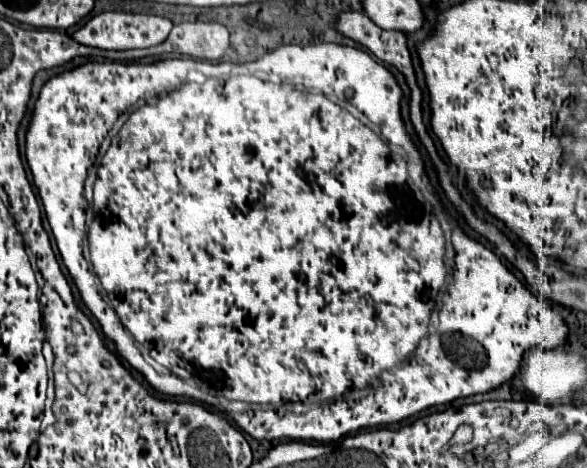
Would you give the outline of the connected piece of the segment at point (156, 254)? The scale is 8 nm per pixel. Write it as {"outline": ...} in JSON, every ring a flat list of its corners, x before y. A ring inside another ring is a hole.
{"outline":[[320,42,320,44,306,44,306,46,298,46,298,44,282,44,282,46,278,46,278,48,274,48,274,50,270,50,270,52,266,52,266,54,264,54,264,56,262,56,262,58,258,58,258,60,256,60,256,61,253,61,253,62,250,62,250,63,244,63,244,64,234,64,234,63,230,63,230,62,219,62,219,63,218,63,218,62,216,62,216,63,211,63,211,62,210,62,210,63,208,63,208,62,206,62,206,61,204,61,204,62,203,62,203,61,201,61,201,60,186,60,186,58,178,58,178,60,160,60,160,59,162,59,162,58,161,58,161,57,158,57,158,62,155,62,155,61,156,61,156,60,157,60,157,59,156,59,156,58,155,58,155,59,154,59,154,58,153,58,153,59,151,59,151,60,149,60,149,61,148,61,148,63,152,63,152,64,134,64,134,62,102,62,102,61,106,61,106,59,103,59,103,58,102,58,102,57,76,57,76,58,74,58,74,59,73,59,73,60,71,60,71,61,70,61,70,62,69,62,69,63,67,63,67,64,65,64,65,65,64,65,64,66,61,66,61,67,57,67,57,68,64,68,64,72,60,72,60,74,56,74,56,76,52,76,52,78,50,78,50,80,48,80,48,82,46,82,46,84,44,84,44,86,42,86,42,90,40,90,40,94,38,94,38,96,36,96,36,98,34,98,34,100,32,100,32,90,31,90,31,97,30,97,30,99,29,99,29,103,28,103,28,110,27,110,27,112,26,112,26,114,25,114,25,116,24,116,24,117,23,117,23,119,22,119,22,121,21,121,21,123,20,123,20,126,19,126,19,129,18,129,18,132,17,132,17,137,18,137,18,146,19,146,19,152,20,152,20,156,21,156,21,160,22,160,22,163,23,163,23,166,24,166,24,168,25,168,25,171,26,171,26,174,27,174,27,177,28,177,28,180,29,180,29,182,30,182,30,184,31,184,31,186,32,186,32,188,33,188,33,191,34,191,34,193,35,193,35,195,38,195,38,194,40,194,40,199,37,199,37,200,38,200,38,202,39,202,39,203,40,203,40,208,41,208,41,216,42,216,42,225,43,225,43,227,44,227,44,229,45,229,45,230,46,230,46,232,47,232,47,234,48,234,48,236,49,236,49,239,50,239,50,243,51,243,51,246,52,246,52,249,53,249,53,251,54,251,54,253,55,253,55,255,56,255,56,258,57,258,57,261,58,261,58,263,59,263,59,265,60,265,60,268,61,268,61,270,62,270,62,272,63,272,63,274,64,274,64,276,65,276,65,277,66,277,66,279,67,279,67,280,68,280,68,282,69,282,69,284,70,284,70,286,71,286,71,288,72,288,72,293,73,293,73,296,74,296,74,299,75,299,75,301,76,301,76,302,77,302,77,303,78,303,78,305,79,305,79,307,80,307,80,308,81,308,81,310,82,310,82,311,83,311,83,312,84,312,84,313,85,313,85,314,86,314,86,315,87,315,87,316,88,316,88,317,89,317,89,319,90,319,90,320,91,320,91,322,92,322,92,324,93,324,93,325,94,325,94,327,95,327,95,328,96,328,96,329,97,329,97,331,98,331,98,332,99,332,99,334,100,334,100,335,101,335,101,337,102,337,102,339,103,339,103,340,104,340,104,343,105,343,105,344,106,344,106,346,108,346,108,347,109,347,109,343,108,343,108,342,107,342,107,339,106,339,106,338,108,338,108,340,112,340,112,350,110,350,110,351,111,351,111,352,112,352,112,353,114,353,114,354,116,354,116,355,118,355,118,354,120,354,120,356,122,356,122,358,124,358,124,359,122,359,122,363,123,363,123,365,124,365,124,366,125,366,125,367,126,367,126,368,127,368,127,369,128,369,128,370,129,370,129,371,130,371,130,372,131,372,131,374,132,374,132,375,133,375,133,377,134,377,134,378,135,378,135,379,136,379,136,380,137,380,137,381,138,381,138,382,140,382,140,383,142,383,142,384,143,384,143,382,144,382,144,385,146,385,146,381,145,381,145,379,144,379,144,378,146,378,146,380,148,380,148,384,150,384,150,386,152,386,152,388,154,388,154,390,156,390,156,392,158,392,158,394,166,394,166,396,176,396,176,399,174,399,174,398,175,398,175,397,173,397,173,399,171,399,171,398,170,398,170,400,171,400,171,401,177,401,177,402,190,402,190,398,192,398,192,400,198,400,198,402,206,402,206,404,210,404,210,406,212,406,212,404,214,404,214,400,216,400,216,394,218,394,218,396,222,396,222,398,226,398,226,400,232,400,232,402,248,402,248,404,260,404,260,406,262,406,262,404,268,404,268,406,276,406,276,408,274,408,274,410,276,410,276,412,270,412,270,414,272,414,272,418,252,418,252,422,244,422,244,424,242,424,242,430,244,430,244,432,248,432,248,434,250,434,250,436,252,436,252,438,256,438,256,440,280,440,280,438,292,438,292,440,304,440,304,442,320,442,320,444,330,444,330,442,338,442,338,440,342,440,342,436,350,436,350,434,356,434,356,432,358,432,358,430,362,430,362,428,376,428,376,426,390,426,390,424,398,424,398,422,402,422,402,420,406,420,406,418,410,418,410,416,416,416,416,414,420,414,420,412,422,412,422,410,426,410,426,408,430,408,430,406,438,406,438,404,448,404,448,402,452,402,452,400,456,400,456,398,466,398,466,396,474,396,474,394,484,394,484,392,490,392,490,390,494,390,494,388,498,388,498,386,502,386,502,384,504,384,504,382,508,382,508,380,512,380,512,378,514,378,514,376,516,376,516,374,518,374,518,370,520,370,520,364,522,364,522,358,524,358,524,352,526,352,526,350,530,350,530,348,536,348,536,346,540,346,540,344,548,344,548,348,560,348,560,346,564,346,564,344,566,344,566,340,568,340,568,334,570,334,570,330,568,330,568,324,566,324,566,320,564,320,564,318,562,318,562,316,560,316,560,314,556,314,556,312,554,312,554,310,552,310,552,306,550,306,550,304,548,304,548,302,542,302,542,300,540,300,540,296,538,296,538,294,534,294,534,292,532,292,532,290,530,290,530,288,528,288,528,286,526,286,526,284,524,284,524,282,520,282,520,278,518,278,518,276,514,276,514,274,512,274,512,272,510,272,510,270,508,270,508,268,506,268,506,266,504,266,504,262,502,262,502,260,500,260,500,258,498,258,498,256,496,256,496,252,494,252,494,250,492,250,492,248,490,248,490,246,486,246,486,244,482,244,482,242,478,242,478,240,474,240,474,238,470,238,470,236,466,236,466,234,464,234,464,230,462,230,462,228,454,228,454,232,452,232,452,244,454,244,454,248,456,248,456,252,458,252,458,262,456,262,456,280,454,280,454,282,452,282,452,286,450,286,450,288,448,288,448,292,446,292,446,296,444,296,444,310,442,310,442,314,440,314,440,330,438,330,438,334,434,334,434,336,430,336,430,338,428,338,428,350,426,350,426,352,424,352,424,354,422,354,422,356,418,356,418,358,414,358,414,354,416,354,416,350,418,350,418,348,420,348,420,340,422,340,422,338,424,338,424,336,426,336,426,334,428,334,428,326,430,326,430,312,432,312,432,308,434,308,434,306,436,306,436,292,438,292,438,290,444,290,444,282,446,282,446,276,448,276,448,266,446,266,446,262,444,262,444,256,446,256,446,238,444,238,444,232,442,232,442,226,440,226,440,222,438,222,438,220,436,220,436,218,434,218,434,216,432,216,432,212,430,212,430,206,426,206,426,202,424,202,424,200,422,200,422,198,420,198,420,196,416,196,416,194,420,194,420,190,418,190,418,186,414,186,414,183,417,183,417,181,418,181,418,183,419,183,419,182,420,182,420,181,422,181,422,178,423,178,423,176,424,176,424,175,426,175,426,173,425,173,425,165,424,165,424,162,423,162,423,158,422,158,422,154,421,154,421,149,420,149,420,147,419,147,419,146,417,146,417,145,416,145,416,144,415,144,415,143,414,143,414,142,413,142,413,141,412,141,412,140,411,140,411,139,410,139,410,136,408,136,408,132,406,132,406,126,404,126,404,120,402,120,402,114,400,114,400,102,402,102,402,98,404,98,404,92,402,92,402,88,400,88,400,86,398,86,398,82,396,82,396,78,394,78,394,74,392,74,392,72,390,72,390,70,388,70,388,68,386,68,386,66,384,66,384,64,380,64,380,62,376,62,376,60,374,60,374,58,372,58,372,56,370,56,370,54,368,54,368,52,364,52,364,50,360,50,360,48,354,48,354,46,348,46,348,44,334,44,334,42],[328,92,330,92,330,96,332,96,332,94,334,94,334,96,342,96,342,98,348,98,348,100,350,100,350,102,352,102,352,104,354,104,354,106,356,106,356,108,358,108,358,110,360,110,360,112,364,112,364,114,366,114,366,118,368,118,368,120,370,120,370,122,376,122,376,126,380,126,380,134,376,134,376,132,374,132,374,130,372,130,372,128,368,128,368,126,366,126,366,124,362,124,362,122,360,122,360,120,358,120,358,118,354,118,354,116,352,116,352,114,350,114,350,112,348,112,348,110,346,110,346,108,344,108,344,106,340,106,340,104,336,104,336,102,332,102,332,100,330,100,330,98,328,98],[138,100,144,100,144,102,146,102,146,104,144,104,144,106,140,106,140,108,138,108,138,110,134,110,134,112,132,112,132,114,130,114,130,116,128,116,128,120,126,120,126,122,124,122,124,126,122,126,122,128,120,128,120,132,118,132,118,134,116,134,116,136,114,136,114,138,112,138,112,144,110,144,110,148,108,148,108,150,106,150,106,154,104,154,104,156,102,156,102,162,100,162,100,168,98,168,98,178,96,178,96,182,94,182,94,210,93,210,93,208,92,208,92,207,91,207,91,206,89,206,89,208,88,208,88,209,87,209,87,211,86,211,86,213,85,213,85,210,86,210,86,208,87,208,87,207,88,207,88,203,87,203,87,201,86,201,86,199,85,199,85,197,84,197,84,181,85,181,85,179,86,179,86,172,88,172,88,168,90,168,90,164,92,164,92,162,94,162,94,158,96,158,96,154,98,154,98,148,100,148,100,144,102,144,102,138,104,138,104,136,106,136,106,134,108,134,108,130,110,130,110,128,112,128,112,124,114,124,114,122,116,122,116,118,118,118,118,114,122,114,122,112,124,112,124,110,128,110,128,108,130,108,130,106,132,106,132,104,136,104,136,102,138,102],[150,136,154,136,154,138,152,138,152,142,154,142,154,146,152,146,152,148,148,148,148,144,150,144],[170,136,174,136,174,148,178,148,178,156,174,156,174,168,162,168,162,180,146,180,146,164,170,164],[388,142,390,142,390,144,398,144,398,146,402,146,402,148,404,148,404,150,406,150,406,158,402,158,402,156,400,156,400,158,394,158,394,156,392,156,392,150,390,150,390,144,388,144],[86,225,87,225,87,227,89,227,89,226,90,226,90,230,88,230,88,244,90,244,90,260,92,260,92,266,94,266,94,272,96,272,96,276,98,276,98,280,100,280,100,284,102,284,102,288,104,288,104,290,106,290,106,294,108,294,108,298,110,298,110,304,112,304,112,308,110,308,110,304,106,304,106,302,104,302,104,298,102,298,102,294,100,294,100,292,98,292,98,288,96,288,96,284,94,284,94,272,90,272,90,264,86,264,86,260,84,260,84,256,83,256,83,248,82,248,82,239,83,239,83,236,84,236,84,234,85,234,85,233,86,233],[126,330,128,330,128,332,130,332,130,334,132,334,132,338,134,338,134,340,136,340,136,342,138,342,138,344,142,344,142,346,146,346,146,350,148,350,148,352,150,352,150,356,152,356,152,358,154,358,154,360,156,360,156,362,158,362,158,364,160,364,160,366,164,366,164,368,166,368,166,370,168,370,168,372,170,372,170,376,150,376,150,364,148,364,148,362,146,362,146,360,144,360,144,358,142,358,142,354,140,354,140,350,138,350,138,346,136,346,136,344,134,344,134,340,130,340,130,336,126,336],[288,402,302,402,302,404,304,404,304,406,308,406,308,408,310,408,310,410,308,410,308,412,304,412,304,414,294,414,294,412,286,412,286,410,284,410,284,408,282,408,282,406,284,406,284,404,288,404]]}

